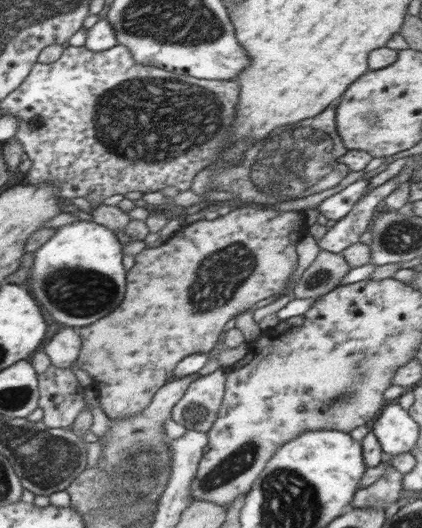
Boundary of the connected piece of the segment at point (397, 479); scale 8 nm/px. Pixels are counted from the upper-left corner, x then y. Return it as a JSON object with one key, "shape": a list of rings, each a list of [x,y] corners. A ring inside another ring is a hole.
{"shape":[[[383,457],[384,474],[371,485],[359,487],[349,502],[350,509],[372,508],[384,510],[397,501],[403,489],[403,475],[389,464],[389,457]]]}

